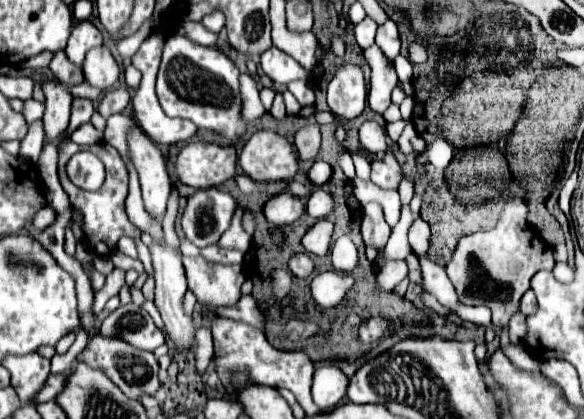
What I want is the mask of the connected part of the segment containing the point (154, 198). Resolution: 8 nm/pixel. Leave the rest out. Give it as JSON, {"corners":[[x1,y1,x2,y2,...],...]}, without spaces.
{"corners":[[134,124,134,128,128,132,128,156,136,168,146,210,154,220,160,220,166,212,172,182,162,150,146,136,138,124]]}

